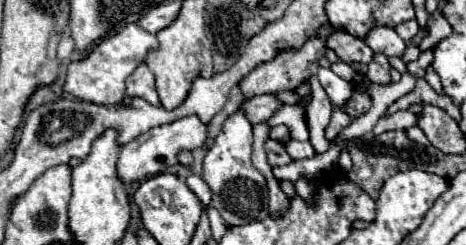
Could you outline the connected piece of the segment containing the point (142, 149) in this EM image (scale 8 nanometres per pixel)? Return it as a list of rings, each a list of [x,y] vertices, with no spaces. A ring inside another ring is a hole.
[[[185,116],[179,120],[173,120],[171,124],[163,124],[157,128],[151,128],[149,132],[141,134],[139,138],[131,140],[121,148],[119,162],[117,162],[117,174],[123,182],[135,182],[145,180],[147,174],[159,174],[167,166],[177,164],[177,154],[181,150],[195,150],[201,148],[207,140],[209,124],[203,124],[197,116]]]

